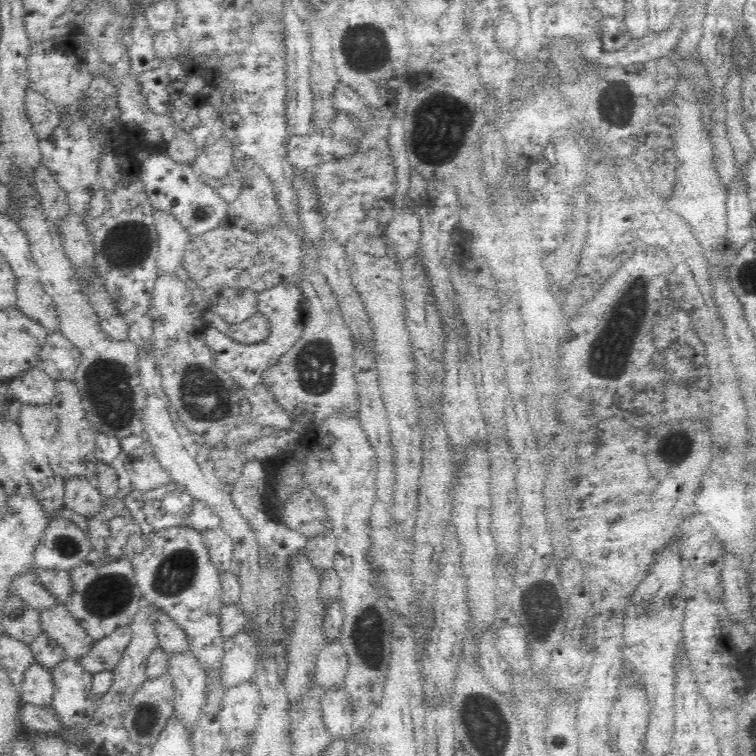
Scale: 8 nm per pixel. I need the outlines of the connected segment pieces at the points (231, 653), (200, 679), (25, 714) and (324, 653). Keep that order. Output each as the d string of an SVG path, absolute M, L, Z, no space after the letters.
M246 630L237 632L225 640L224 656L221 660L220 679L224 687L239 685L251 680L256 672L256 661L259 655L258 644Z
M190 650L170 656L167 672L174 678L173 714L191 732L206 704L208 674Z
M21 700L18 713L18 722L25 730L56 735L64 727L51 706L36 706Z
M339 641L328 642L318 654L315 682L324 689L344 687L347 673L347 653Z

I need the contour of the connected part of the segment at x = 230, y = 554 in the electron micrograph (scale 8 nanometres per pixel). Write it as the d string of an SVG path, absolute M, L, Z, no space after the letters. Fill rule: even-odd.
M221 527L206 530L201 534L214 567L220 574L231 571L234 558L234 544L231 537Z

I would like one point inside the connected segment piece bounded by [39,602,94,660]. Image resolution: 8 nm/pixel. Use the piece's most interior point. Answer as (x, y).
(58, 622)

